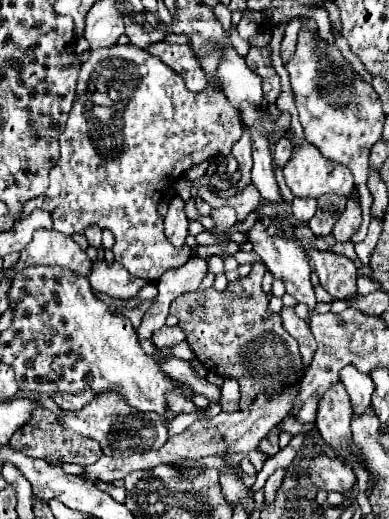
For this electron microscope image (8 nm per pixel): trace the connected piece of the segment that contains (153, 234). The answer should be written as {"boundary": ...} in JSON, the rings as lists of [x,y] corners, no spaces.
{"boundary":[[[114,44],[114,46],[108,46],[108,48],[96,48],[96,50],[90,50],[90,58],[82,64],[80,68],[80,76],[78,76],[78,88],[76,88],[76,102],[70,110],[70,118],[68,118],[68,124],[66,124],[66,130],[60,134],[60,160],[56,162],[56,166],[50,170],[50,186],[48,186],[48,192],[44,194],[46,196],[46,202],[44,202],[44,208],[50,210],[52,214],[52,220],[54,220],[54,230],[62,232],[62,234],[82,234],[88,226],[100,226],[100,228],[106,228],[114,234],[116,242],[114,242],[114,258],[116,262],[120,262],[130,274],[142,278],[142,280],[152,280],[152,282],[158,282],[158,278],[170,270],[170,268],[176,268],[176,266],[182,266],[188,258],[190,258],[190,246],[182,246],[180,252],[168,242],[166,234],[164,234],[164,218],[160,216],[158,212],[158,204],[164,196],[164,190],[168,190],[168,186],[174,186],[176,180],[192,166],[208,160],[212,154],[228,154],[228,162],[226,167],[226,173],[229,175],[234,174],[238,169],[238,163],[232,155],[232,146],[234,142],[238,142],[242,136],[242,124],[240,124],[240,118],[238,118],[238,112],[234,106],[230,106],[230,102],[224,98],[224,92],[220,88],[212,88],[212,86],[206,86],[202,92],[190,92],[186,88],[186,82],[180,78],[180,74],[176,74],[172,68],[168,68],[164,62],[160,62],[158,58],[150,56],[148,50],[142,50],[142,48],[136,48],[132,44]]]}

